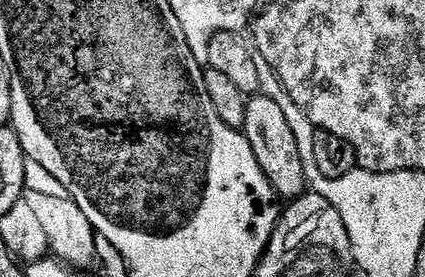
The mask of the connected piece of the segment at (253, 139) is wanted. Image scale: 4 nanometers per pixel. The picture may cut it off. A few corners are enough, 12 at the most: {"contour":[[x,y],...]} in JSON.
{"contour":[[262,92],[241,133],[280,199],[298,198],[305,158],[291,125]]}

